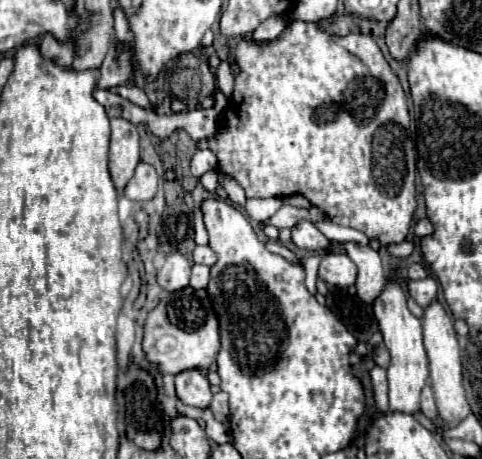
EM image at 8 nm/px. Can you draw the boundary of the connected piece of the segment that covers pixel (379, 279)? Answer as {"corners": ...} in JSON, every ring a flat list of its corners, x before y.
{"corners":[[344,243,344,249,348,257,356,263,358,267,358,279,356,279,356,289,358,297,364,303,374,303,374,299,384,291,386,287,386,273,380,261,380,255,372,247,364,247,358,243]]}

